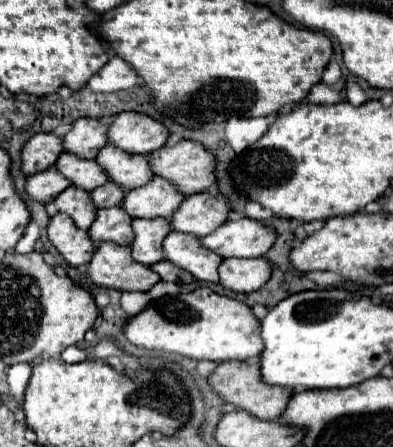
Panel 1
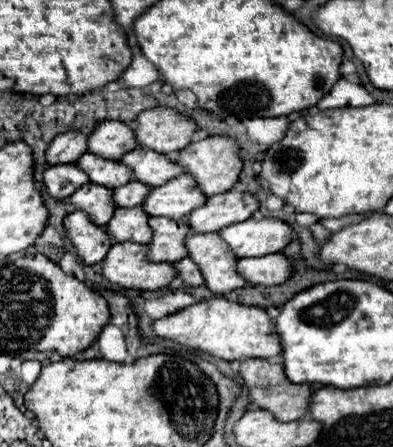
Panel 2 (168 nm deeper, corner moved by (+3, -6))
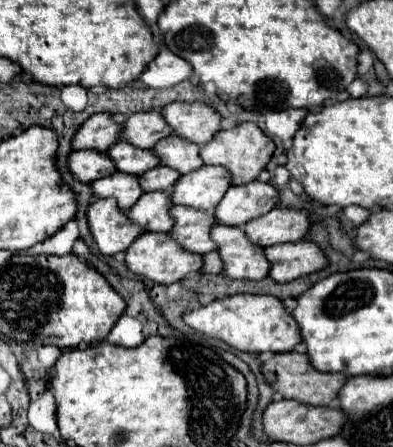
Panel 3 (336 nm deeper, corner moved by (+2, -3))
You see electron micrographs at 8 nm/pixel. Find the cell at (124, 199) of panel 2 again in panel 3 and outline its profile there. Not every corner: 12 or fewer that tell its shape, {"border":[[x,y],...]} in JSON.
{"border":[[158,165],[140,177],[148,191],[170,191],[178,171]]}

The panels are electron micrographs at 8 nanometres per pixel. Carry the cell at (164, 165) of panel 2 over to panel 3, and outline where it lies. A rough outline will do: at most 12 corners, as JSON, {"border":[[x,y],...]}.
{"border":[[170,135],[154,153],[184,175],[204,165],[192,141]]}

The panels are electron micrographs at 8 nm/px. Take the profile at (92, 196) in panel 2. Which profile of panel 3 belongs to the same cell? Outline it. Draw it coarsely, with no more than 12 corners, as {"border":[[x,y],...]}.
{"border":[[112,173],[92,183],[96,197],[130,209],[140,197],[138,177]]}

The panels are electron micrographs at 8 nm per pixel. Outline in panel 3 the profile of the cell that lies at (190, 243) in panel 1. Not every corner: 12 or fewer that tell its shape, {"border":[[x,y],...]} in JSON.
{"border":[[214,225],[232,279],[264,279],[270,263],[240,227]]}

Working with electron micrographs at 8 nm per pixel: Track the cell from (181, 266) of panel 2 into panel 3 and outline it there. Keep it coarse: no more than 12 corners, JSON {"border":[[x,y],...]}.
{"border":[[218,251],[204,255],[202,271],[220,273]]}

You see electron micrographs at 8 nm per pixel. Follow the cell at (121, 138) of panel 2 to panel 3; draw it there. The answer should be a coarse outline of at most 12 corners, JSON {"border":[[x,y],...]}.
{"border":[[158,111],[134,113],[124,123],[122,139],[152,149],[172,135]]}

